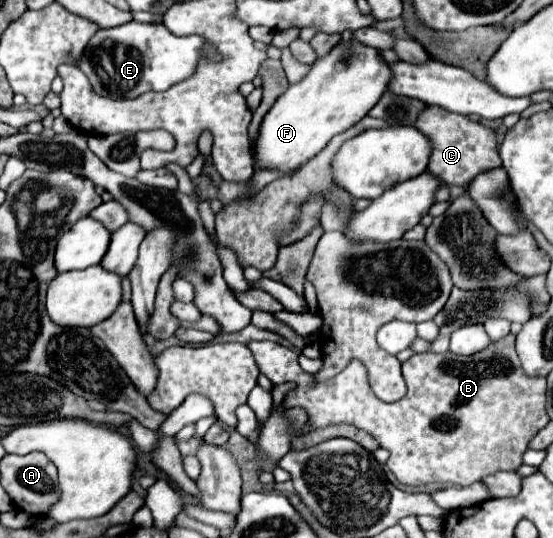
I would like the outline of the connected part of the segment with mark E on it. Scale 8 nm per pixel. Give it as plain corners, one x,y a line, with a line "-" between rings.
125,23
113,29
99,29
87,45
79,69
89,77
93,89
107,97
139,97
147,91
165,91
189,79
197,65
207,59
221,63
221,53
201,35
177,37
165,25
155,23

